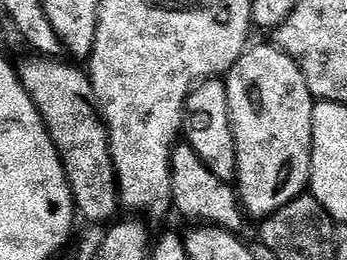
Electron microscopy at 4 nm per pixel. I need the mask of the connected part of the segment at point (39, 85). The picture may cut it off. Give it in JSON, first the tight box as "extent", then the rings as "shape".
{"extent":[18,54,122,225],"shape":[[[28,54],[18,64],[20,81],[26,94],[30,94],[34,106],[42,114],[50,138],[58,150],[77,213],[83,219],[85,216],[92,224],[107,225],[117,219],[116,211],[121,211],[122,208],[108,127],[87,71],[80,69],[79,72],[78,69],[63,64],[64,62],[60,58]]]}

